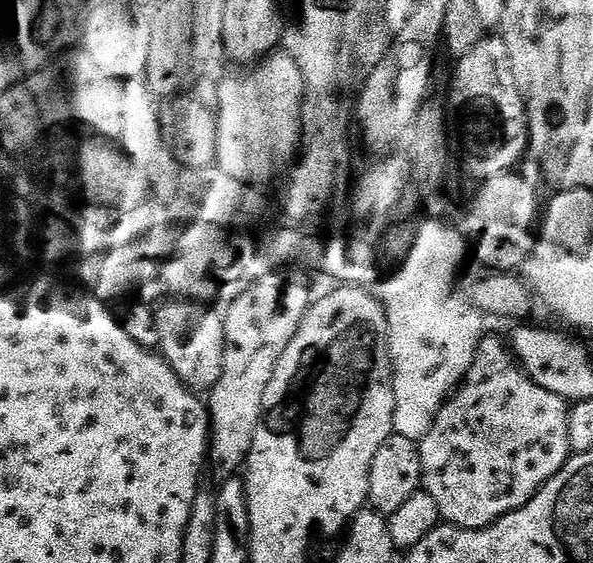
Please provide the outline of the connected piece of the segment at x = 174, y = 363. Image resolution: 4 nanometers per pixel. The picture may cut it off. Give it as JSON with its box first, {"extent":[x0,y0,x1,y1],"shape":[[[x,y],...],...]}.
{"extent":[155,299,225,391],"shape":[[[169,299],[164,303],[158,304],[155,309],[155,327],[159,327],[159,353],[164,357],[170,367],[175,371],[175,375],[180,381],[187,386],[188,389],[194,391],[208,391],[215,387],[215,383],[219,383],[219,375],[223,375],[223,347],[225,346],[225,319],[220,312],[216,313],[216,308],[210,307],[205,303],[194,303],[184,299]]]}

